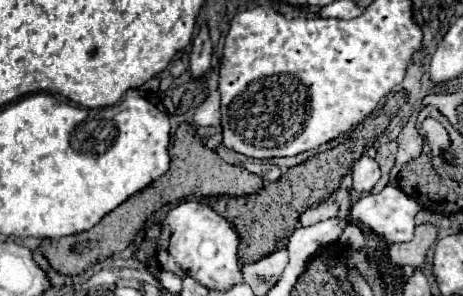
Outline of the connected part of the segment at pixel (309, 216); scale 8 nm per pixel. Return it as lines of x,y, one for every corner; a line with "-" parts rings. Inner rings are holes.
322,202
322,204
314,206
314,208
308,208
300,216
300,226
314,226
314,224
318,224
322,220
328,220
328,218
336,216
336,214
338,214
338,206
336,204
330,206
328,202

